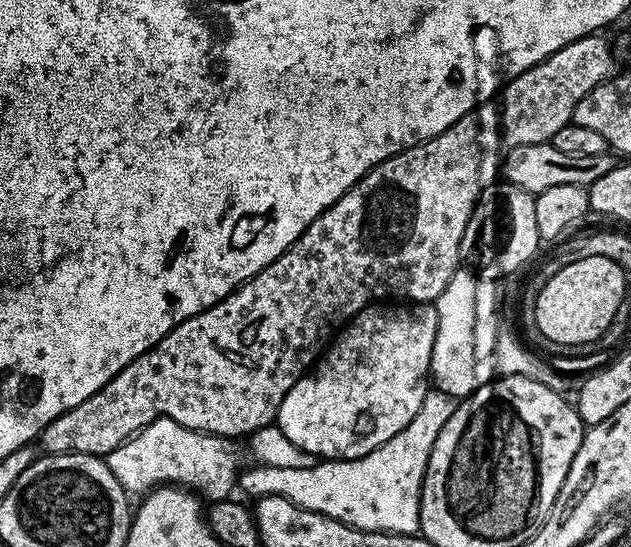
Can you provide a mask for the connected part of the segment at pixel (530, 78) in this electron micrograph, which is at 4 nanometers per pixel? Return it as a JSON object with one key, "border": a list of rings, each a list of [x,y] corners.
{"border":[[[602,34],[585,36],[560,50],[556,50],[556,54],[552,54],[547,60],[542,60],[536,66],[532,66],[524,74],[507,79],[487,103],[479,104],[474,111],[464,114],[464,118],[460,118],[452,126],[448,126],[448,130],[444,130],[444,134],[436,134],[436,138],[425,140],[422,144],[411,148],[405,148],[403,152],[397,152],[392,158],[380,162],[371,172],[361,176],[335,204],[328,206],[328,210],[321,212],[307,226],[304,234],[300,234],[298,241],[284,254],[280,254],[280,258],[276,258],[267,268],[257,272],[251,280],[245,280],[235,292],[229,292],[220,302],[216,302],[200,314],[180,322],[155,348],[149,348],[147,352],[140,354],[140,358],[136,358],[131,364],[124,366],[124,370],[120,370],[120,374],[113,376],[99,392],[92,394],[92,398],[80,402],[80,406],[60,414],[60,418],[48,422],[48,426],[42,431],[40,437],[41,451],[47,456],[55,456],[65,452],[79,452],[80,454],[104,458],[160,416],[172,418],[176,422],[180,422],[180,426],[188,426],[197,432],[208,432],[211,436],[225,436],[227,438],[239,438],[238,436],[246,438],[260,431],[264,426],[275,423],[278,419],[280,402],[284,402],[284,394],[288,394],[288,390],[292,390],[294,383],[323,355],[324,349],[333,341],[339,329],[371,301],[382,302],[387,298],[415,304],[429,304],[438,301],[440,294],[444,294],[448,282],[453,278],[455,272],[459,271],[462,258],[460,238],[464,238],[464,226],[468,226],[468,218],[476,206],[478,196],[483,188],[499,179],[500,165],[507,154],[521,144],[545,144],[553,141],[556,130],[560,130],[573,121],[576,102],[580,102],[580,98],[584,98],[584,94],[588,94],[588,90],[592,90],[604,80],[609,80],[611,76],[615,75],[615,72],[614,52],[610,49],[609,42],[602,37]]]}

